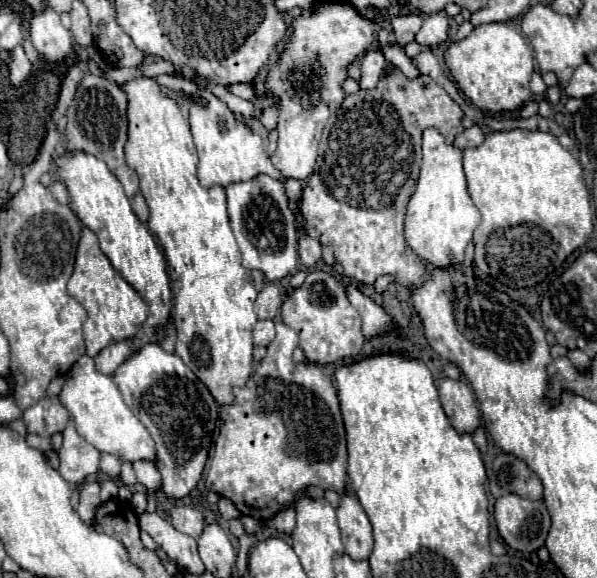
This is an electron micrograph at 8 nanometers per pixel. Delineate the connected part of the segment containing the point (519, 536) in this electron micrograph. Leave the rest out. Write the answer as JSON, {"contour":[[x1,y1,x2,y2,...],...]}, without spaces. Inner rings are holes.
{"contour":[[514,493,502,495,494,503,494,519,500,537,516,551,538,551,550,531,550,515,542,501,528,501]]}

